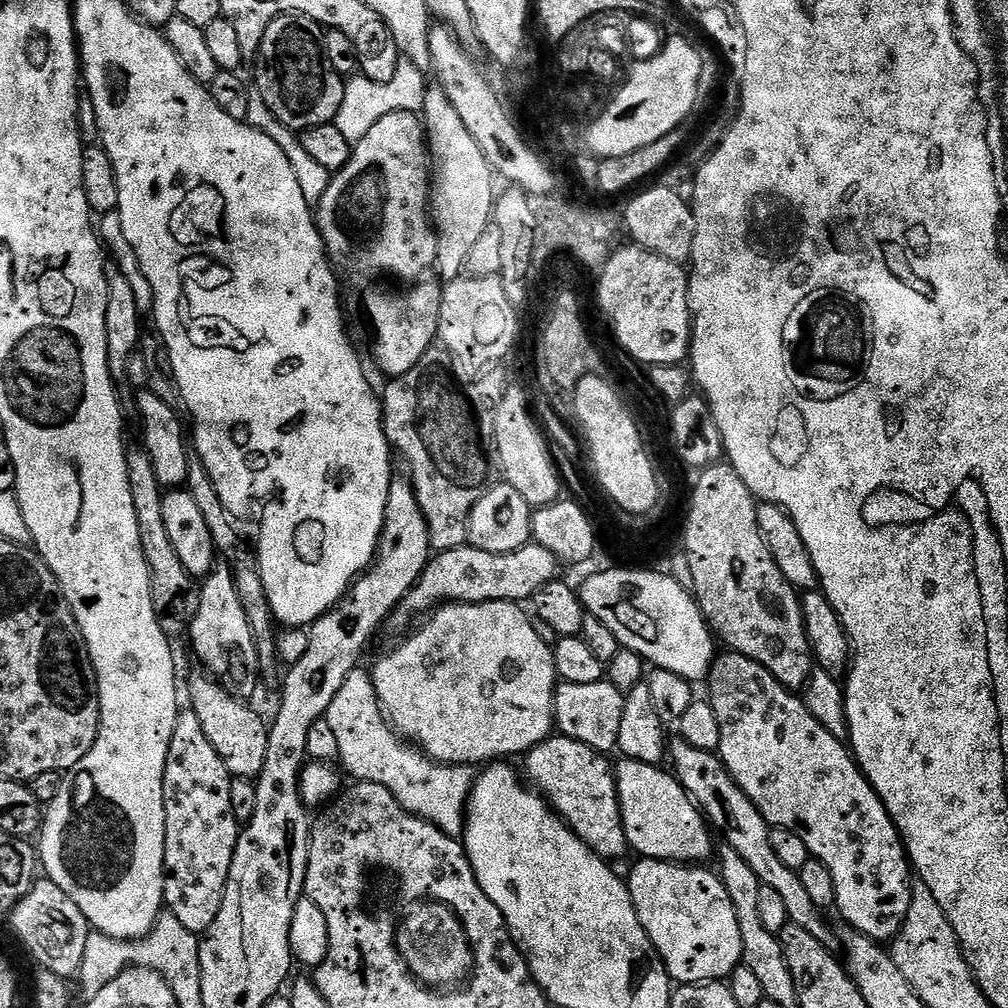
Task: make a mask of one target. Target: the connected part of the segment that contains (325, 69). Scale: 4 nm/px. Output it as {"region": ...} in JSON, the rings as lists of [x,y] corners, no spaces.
{"region":[[[289,14],[274,18],[260,43],[254,61],[254,87],[266,98],[266,106],[288,128],[303,130],[333,123],[342,106],[345,81],[326,58],[325,29],[314,18]]]}

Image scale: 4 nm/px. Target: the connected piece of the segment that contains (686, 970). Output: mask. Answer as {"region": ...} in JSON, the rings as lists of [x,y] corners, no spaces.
{"region":[[[671,860],[635,861],[632,873],[626,876],[630,890],[630,898],[634,902],[634,910],[638,914],[638,922],[646,930],[656,953],[662,958],[669,976],[677,985],[707,984],[724,982],[742,963],[742,930],[738,930],[738,918],[734,914],[734,902],[730,902],[730,894],[726,894],[726,886],[720,881],[715,871],[707,872],[707,867],[691,864],[678,864]]]}

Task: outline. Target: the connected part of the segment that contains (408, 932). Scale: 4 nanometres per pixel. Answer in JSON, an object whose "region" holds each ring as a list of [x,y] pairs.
{"region":[[[417,902],[403,913],[396,929],[396,948],[408,971],[425,986],[444,990],[469,979],[474,968],[472,947],[462,922],[446,904]]]}

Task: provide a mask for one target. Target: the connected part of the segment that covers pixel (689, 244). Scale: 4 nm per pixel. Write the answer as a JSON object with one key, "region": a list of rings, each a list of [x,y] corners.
{"region":[[[655,186],[645,192],[637,191],[628,209],[624,212],[624,224],[639,247],[650,250],[675,264],[687,265],[692,259],[694,234],[696,233],[696,215],[692,212],[691,203],[684,200],[674,188]]]}

